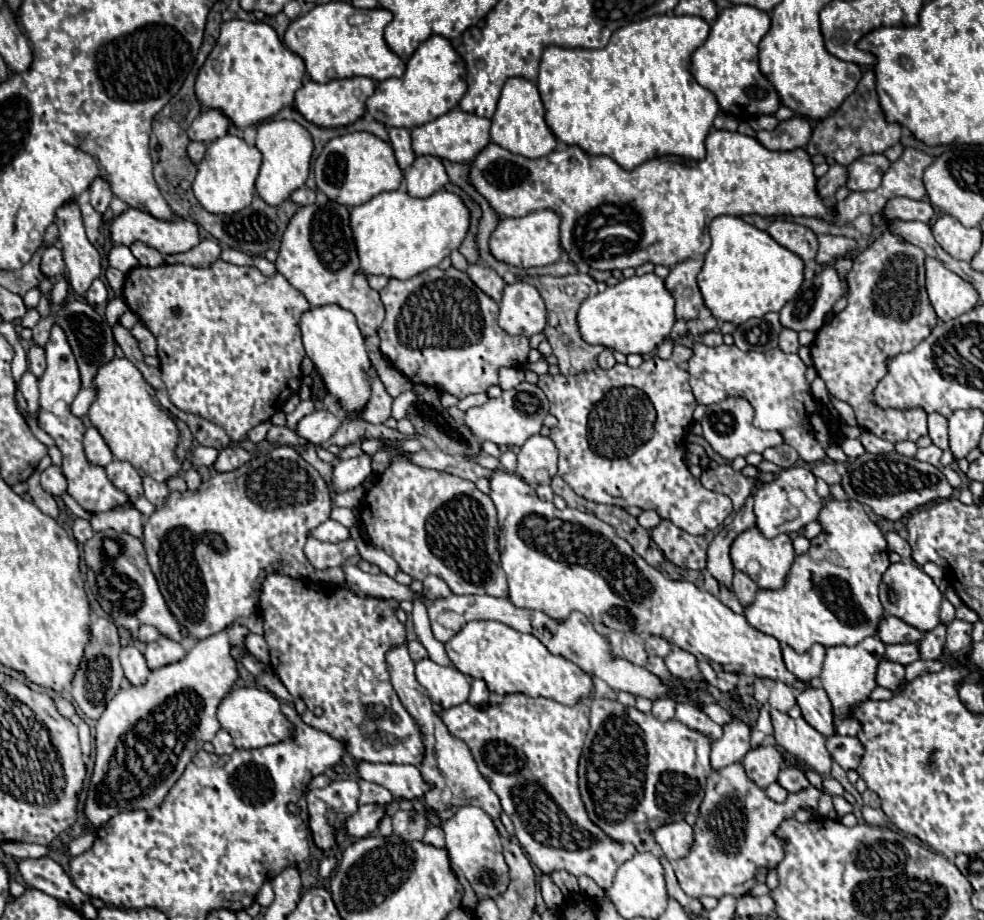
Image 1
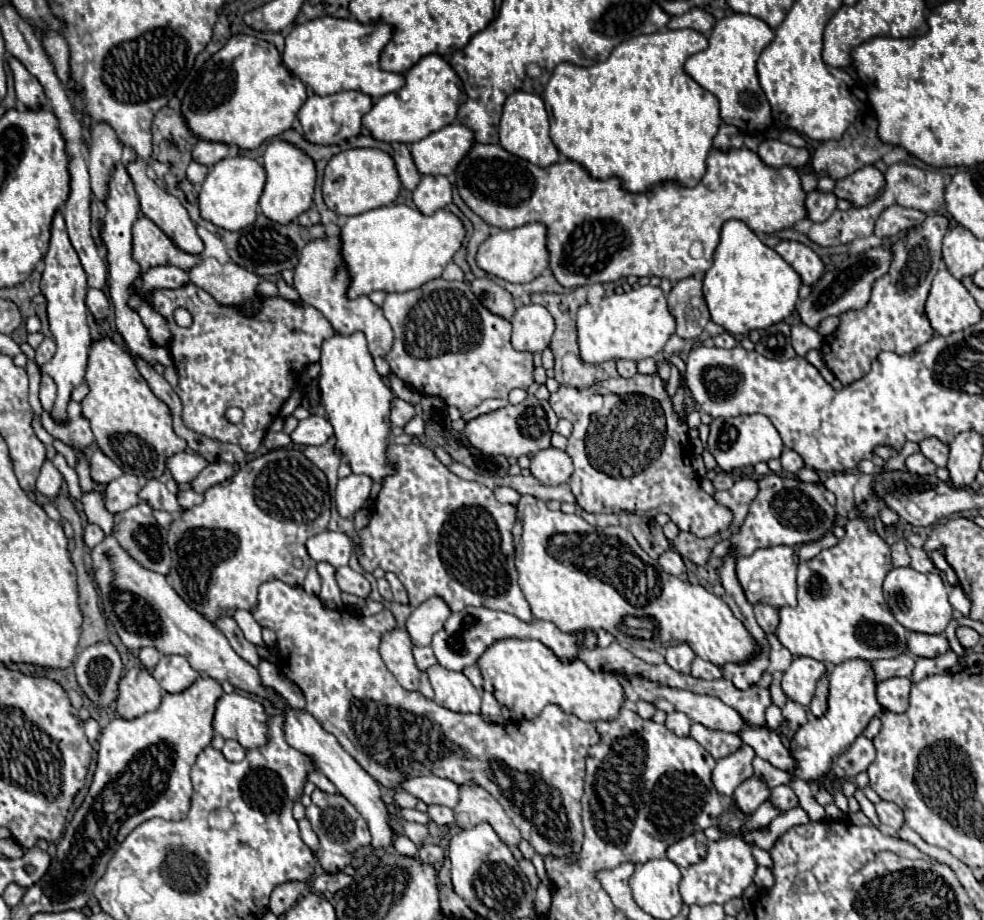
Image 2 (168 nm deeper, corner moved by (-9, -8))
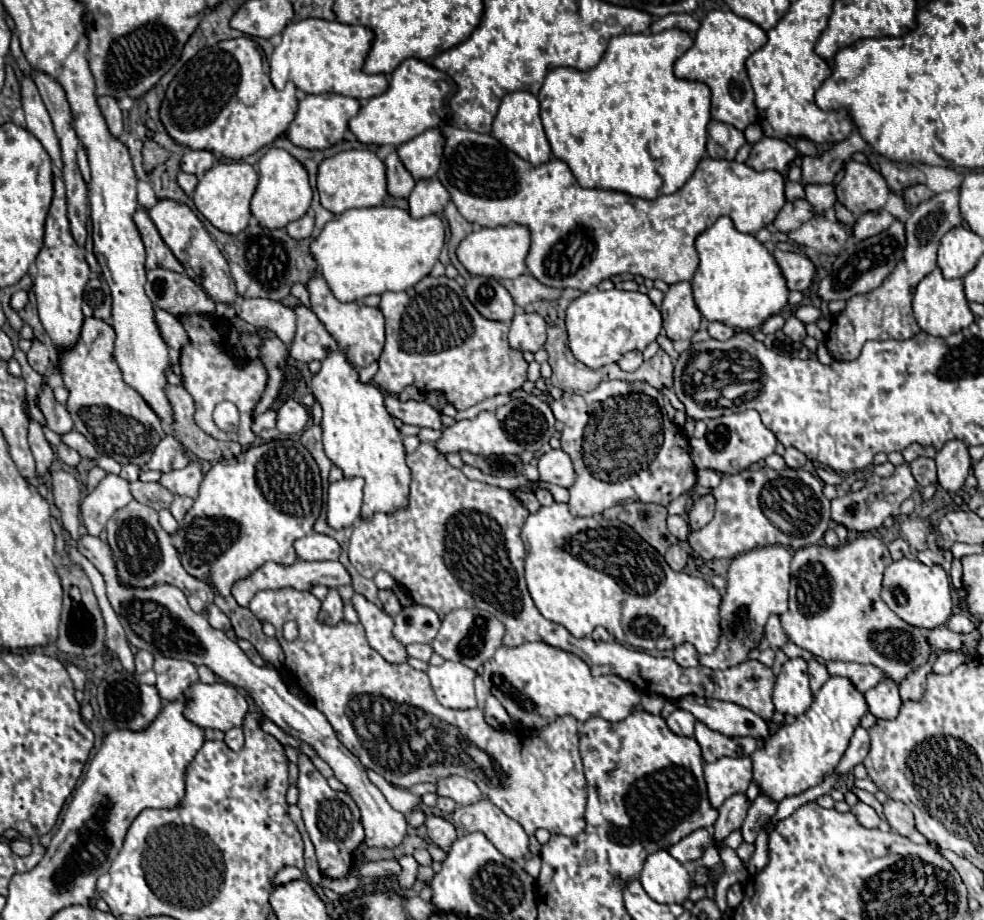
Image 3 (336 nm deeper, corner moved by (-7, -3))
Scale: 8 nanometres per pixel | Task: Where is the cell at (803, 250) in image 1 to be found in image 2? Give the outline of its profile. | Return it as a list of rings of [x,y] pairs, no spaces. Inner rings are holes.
[[[781,240],[775,250],[797,270],[803,284],[815,284],[821,278],[823,262],[809,246],[793,240]]]

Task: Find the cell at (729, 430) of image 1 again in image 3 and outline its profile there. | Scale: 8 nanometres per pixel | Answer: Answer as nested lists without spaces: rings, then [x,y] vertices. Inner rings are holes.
[[[747,409],[731,415],[723,415],[717,419],[707,421],[707,433],[703,439],[691,439],[691,453],[693,453],[693,463],[703,469],[715,469],[719,473],[739,473],[747,469],[749,465],[769,457],[775,451],[777,437],[761,423],[761,417],[757,411]]]

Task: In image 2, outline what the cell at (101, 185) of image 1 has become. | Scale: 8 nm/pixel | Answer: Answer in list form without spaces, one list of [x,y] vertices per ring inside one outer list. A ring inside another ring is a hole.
[[[97,124],[91,130],[91,150],[89,150],[89,176],[91,190],[103,202],[107,200],[109,180],[115,172],[115,164],[121,162],[121,144],[107,124]]]

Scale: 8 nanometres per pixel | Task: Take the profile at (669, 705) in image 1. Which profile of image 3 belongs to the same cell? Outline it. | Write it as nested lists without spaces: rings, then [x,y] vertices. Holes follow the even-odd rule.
[[[677,709],[677,711],[673,711],[665,721],[667,721],[669,729],[671,729],[675,735],[681,735],[681,737],[693,737],[693,725],[695,725],[697,719],[695,719],[689,711]]]

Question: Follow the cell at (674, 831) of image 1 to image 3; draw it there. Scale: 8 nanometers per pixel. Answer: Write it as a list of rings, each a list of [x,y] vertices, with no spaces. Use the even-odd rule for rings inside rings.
[[[697,829],[691,835],[683,837],[679,843],[671,845],[667,851],[679,861],[679,863],[687,863],[687,861],[699,861],[703,851],[709,847],[711,843],[711,835],[707,829]]]

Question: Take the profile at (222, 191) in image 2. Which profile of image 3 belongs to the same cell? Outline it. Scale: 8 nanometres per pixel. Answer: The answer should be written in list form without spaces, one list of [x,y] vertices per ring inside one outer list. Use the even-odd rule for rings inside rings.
[[[243,161],[217,163],[197,183],[195,193],[193,193],[193,203],[195,203],[197,211],[205,219],[209,219],[219,231],[225,231],[229,235],[237,235],[247,227],[247,223],[251,219],[249,201],[251,201],[251,197],[255,193],[257,179],[259,179],[259,175],[249,163],[243,163]]]

